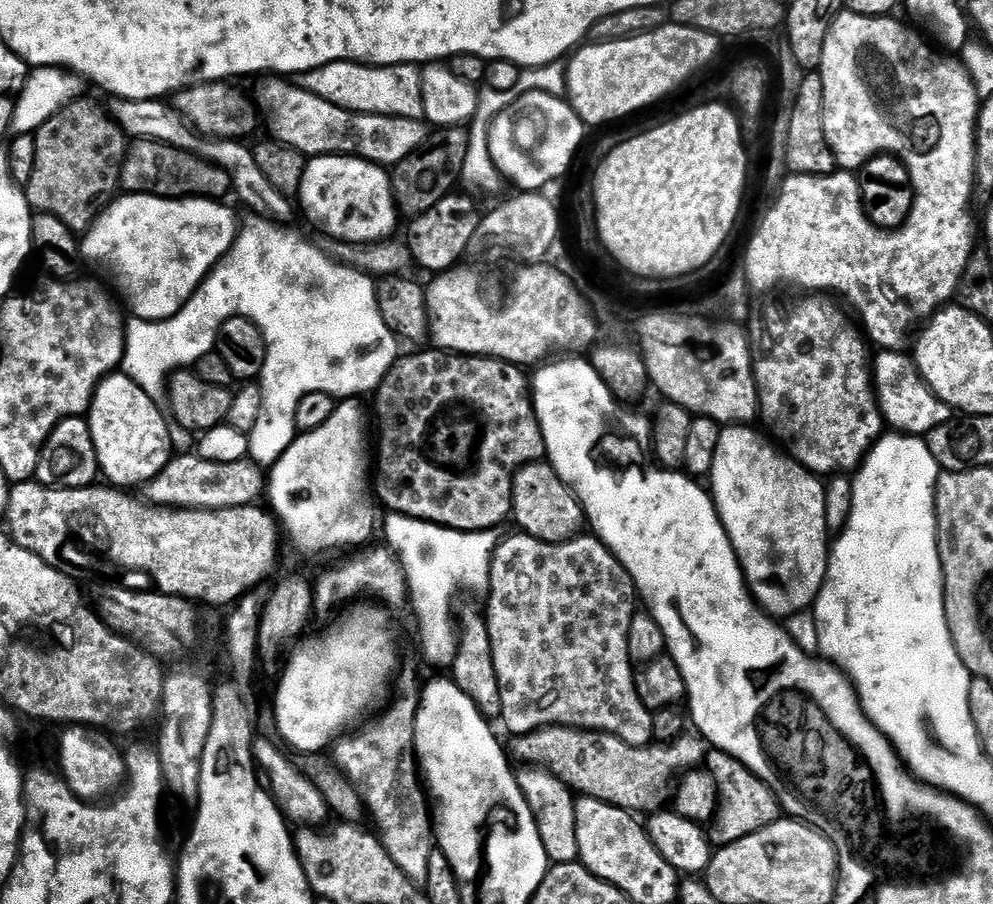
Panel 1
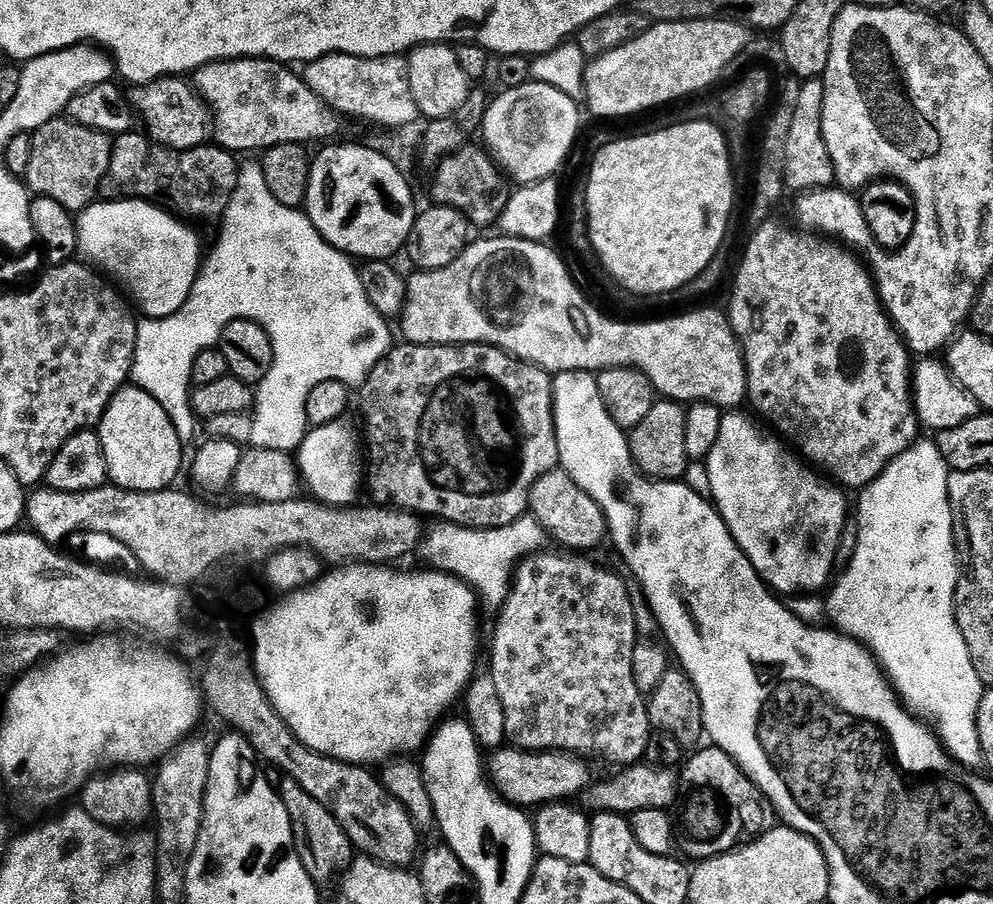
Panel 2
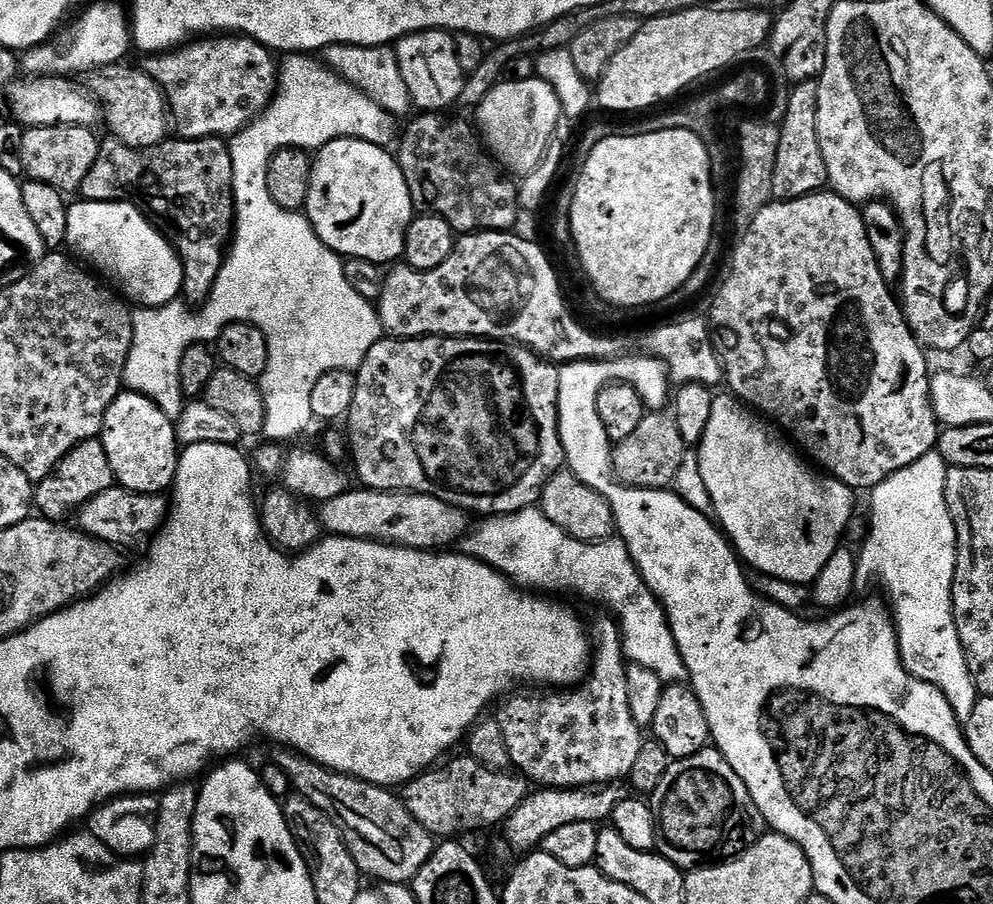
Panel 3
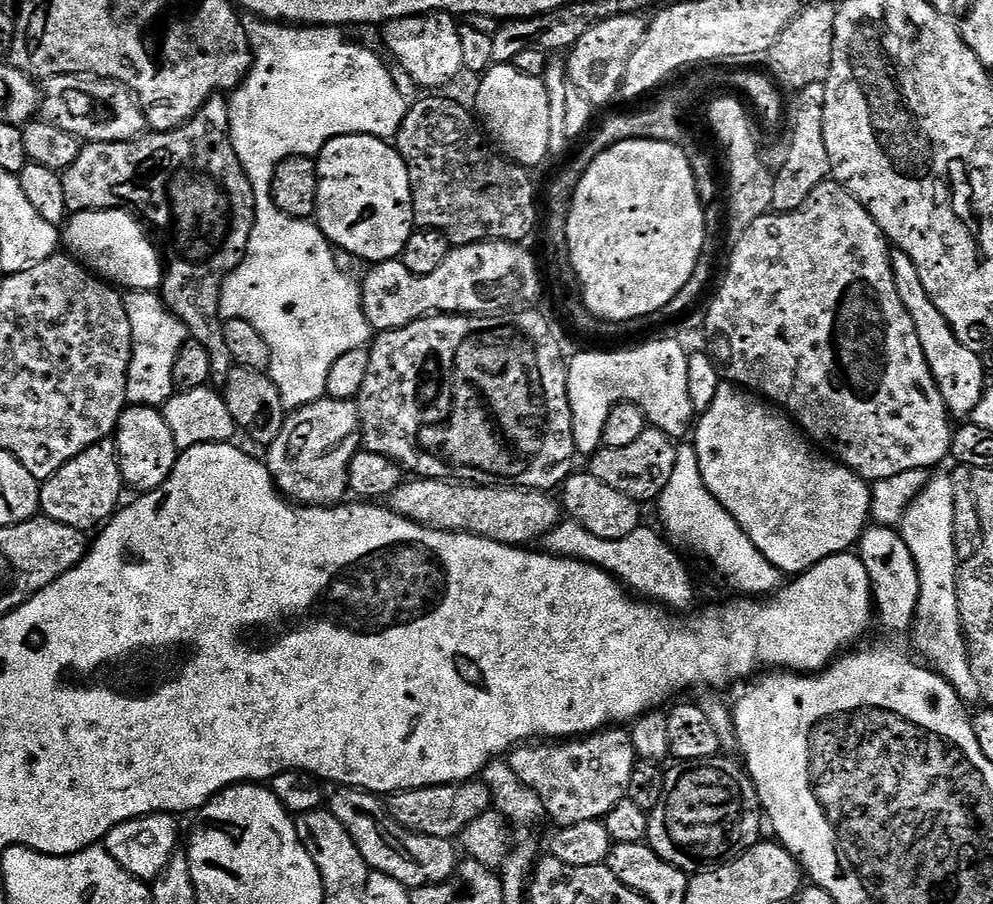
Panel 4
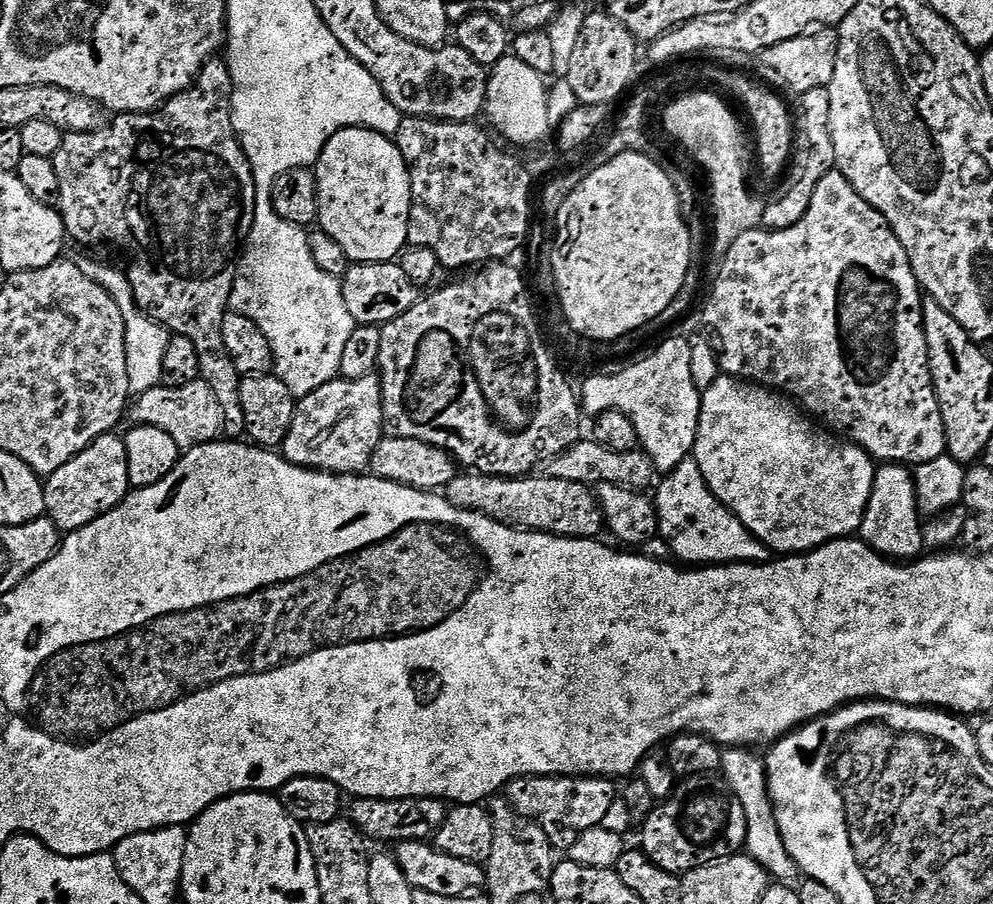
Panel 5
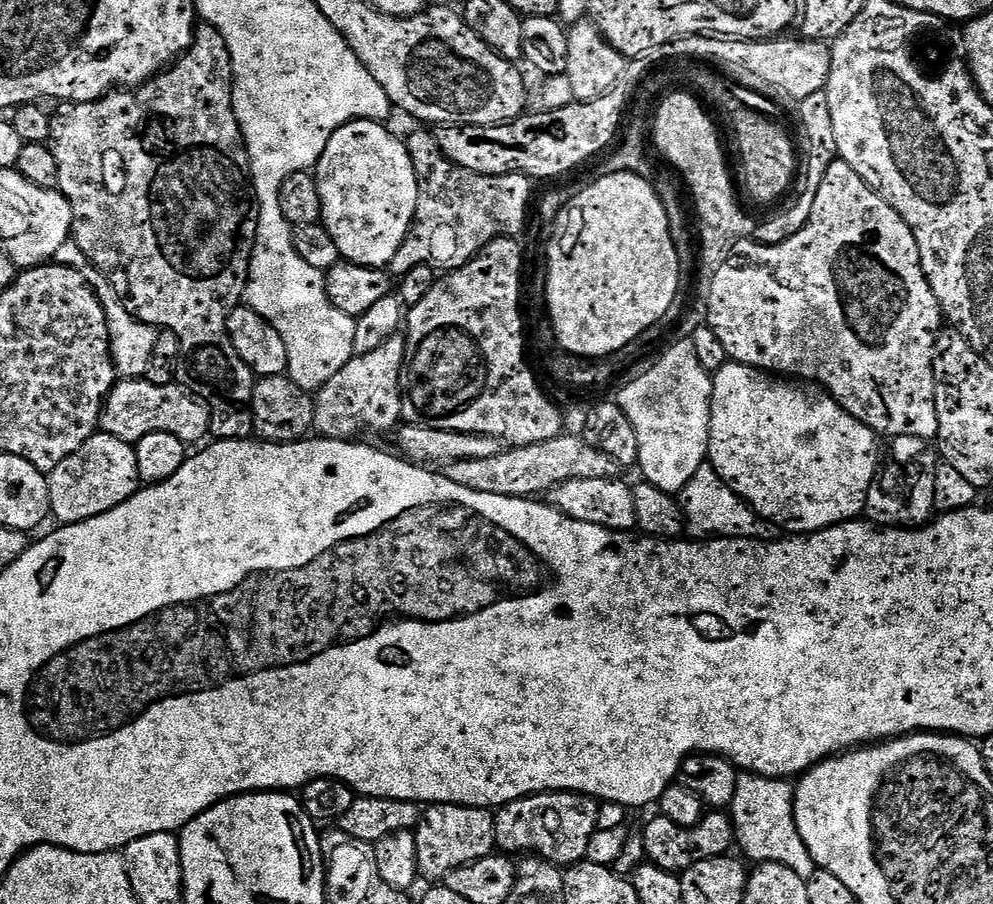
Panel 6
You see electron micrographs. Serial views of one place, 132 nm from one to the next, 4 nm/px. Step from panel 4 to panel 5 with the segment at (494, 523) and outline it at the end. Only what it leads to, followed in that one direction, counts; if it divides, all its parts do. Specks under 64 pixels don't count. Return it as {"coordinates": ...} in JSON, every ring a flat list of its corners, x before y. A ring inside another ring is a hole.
{"coordinates":[[457,474,449,482,446,495,454,506,471,512,482,512,498,522,511,524,529,532,596,538,601,535,600,531,603,533,606,528,600,503,589,485,566,482,562,478,554,478,547,474,529,474,519,478]]}

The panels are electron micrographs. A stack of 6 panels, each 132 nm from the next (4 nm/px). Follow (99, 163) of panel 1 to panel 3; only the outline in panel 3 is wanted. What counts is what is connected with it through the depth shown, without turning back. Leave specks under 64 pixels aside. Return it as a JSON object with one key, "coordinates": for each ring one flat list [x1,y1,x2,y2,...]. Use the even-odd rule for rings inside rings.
{"coordinates":[[82,125,28,128,22,138,22,162,27,179,46,182,65,194,79,193,100,153,102,140,94,133,91,127]]}

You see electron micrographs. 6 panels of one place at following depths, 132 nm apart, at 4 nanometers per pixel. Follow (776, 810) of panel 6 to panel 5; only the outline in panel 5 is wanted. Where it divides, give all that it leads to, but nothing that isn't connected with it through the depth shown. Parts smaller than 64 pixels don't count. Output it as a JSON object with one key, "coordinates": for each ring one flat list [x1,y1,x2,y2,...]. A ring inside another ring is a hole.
{"coordinates":[[751,747,729,748,722,751,720,772,728,785,727,791,738,802,742,802,742,811,746,813,746,842,744,848,758,866,768,871,769,877,776,882,792,882,795,876,801,875,800,868,794,862,790,850,786,850,786,842,780,833,780,824,776,821,776,811,768,789,768,766,763,755]]}

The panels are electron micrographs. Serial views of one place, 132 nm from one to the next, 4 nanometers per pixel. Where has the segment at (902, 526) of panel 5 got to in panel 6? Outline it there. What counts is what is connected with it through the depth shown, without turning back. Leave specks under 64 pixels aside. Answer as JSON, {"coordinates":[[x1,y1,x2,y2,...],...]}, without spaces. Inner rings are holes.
{"coordinates":[[898,436,889,444,888,461,883,461,868,487,867,519,877,526,923,525,933,519,936,506,937,453,928,449,929,441,913,436]]}

